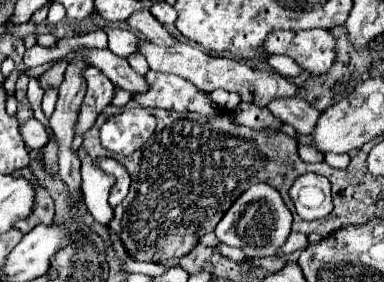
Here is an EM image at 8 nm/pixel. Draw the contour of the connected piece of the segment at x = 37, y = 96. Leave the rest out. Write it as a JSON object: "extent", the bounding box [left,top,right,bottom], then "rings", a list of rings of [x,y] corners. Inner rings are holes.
{"extent":[27,75,49,131],"rings":[[[31,75],[29,77],[29,87],[27,87],[27,99],[29,99],[29,103],[31,103],[33,111],[35,111],[35,119],[39,119],[47,127],[47,131],[49,131],[49,125],[47,125],[49,121],[43,115],[43,109],[41,109],[41,97],[43,97],[43,89],[39,87],[39,77]]]}

